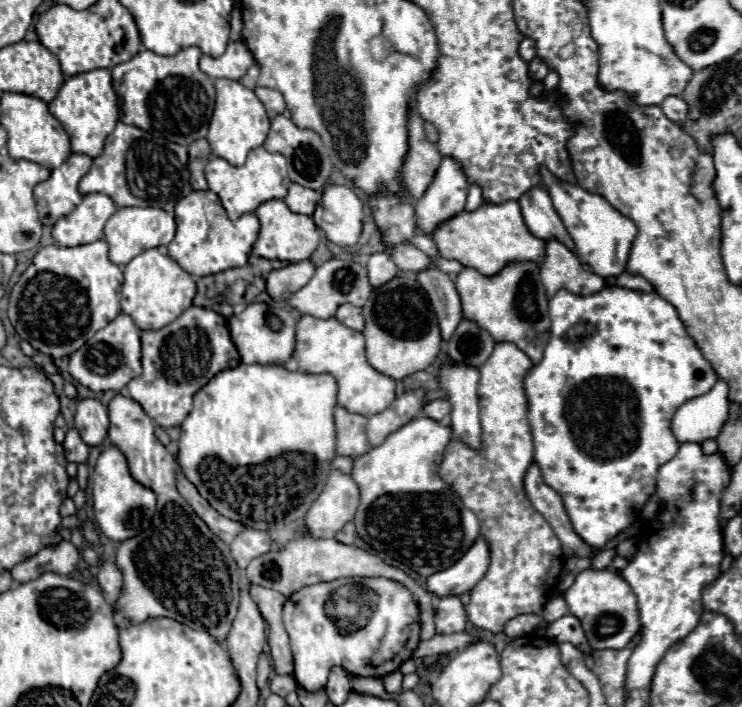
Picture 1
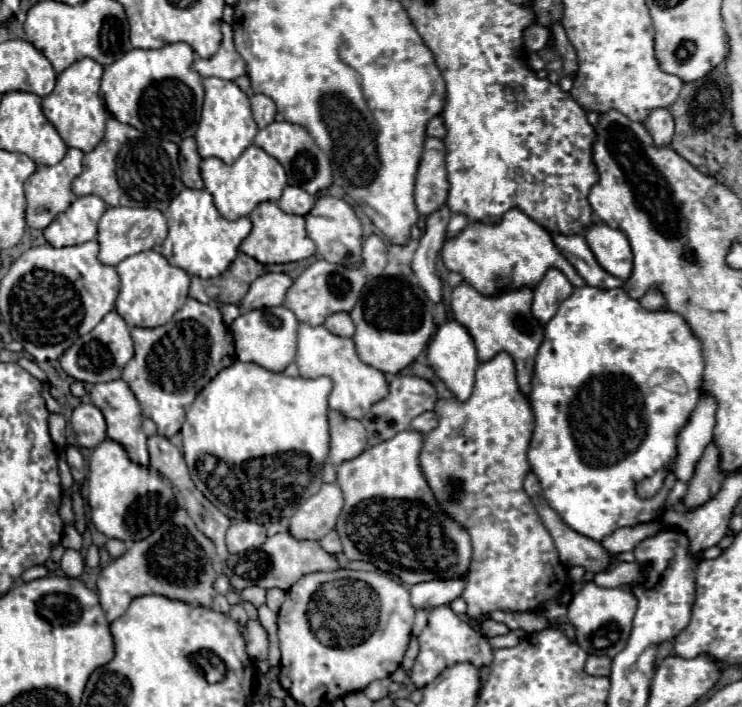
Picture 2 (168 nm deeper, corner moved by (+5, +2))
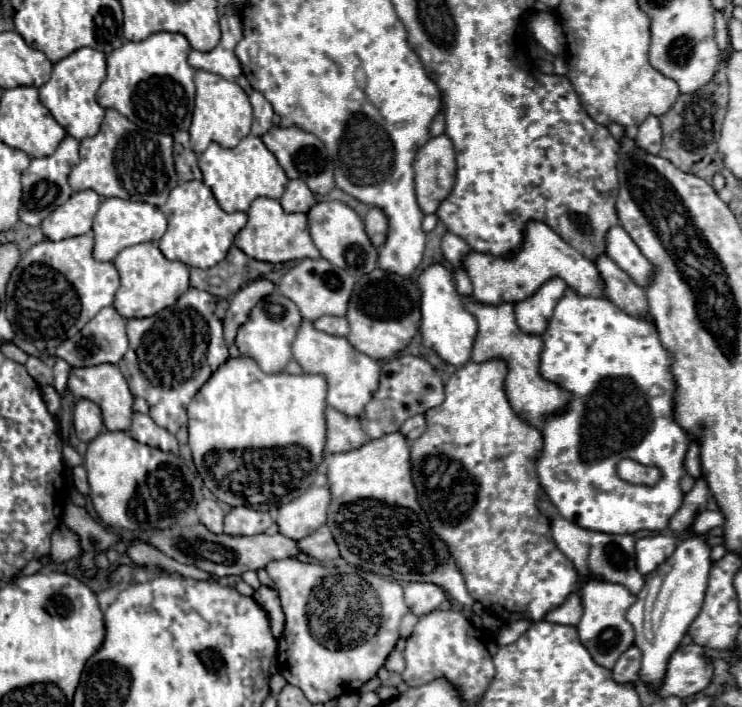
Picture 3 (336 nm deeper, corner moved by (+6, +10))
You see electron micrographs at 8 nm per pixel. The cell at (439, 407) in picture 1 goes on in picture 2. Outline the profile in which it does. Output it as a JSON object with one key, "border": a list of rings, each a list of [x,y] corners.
{"border":[[[424,412],[412,420],[412,430],[420,432],[420,434],[428,434],[436,426],[438,426],[438,418],[434,412]]]}

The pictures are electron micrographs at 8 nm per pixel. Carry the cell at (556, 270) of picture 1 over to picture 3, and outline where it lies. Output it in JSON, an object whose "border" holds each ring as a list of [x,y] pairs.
{"border":[[[551,278],[535,294],[525,298],[523,302],[517,302],[515,316],[517,316],[519,328],[529,334],[543,334],[553,314],[555,302],[559,302],[565,288],[567,288],[565,280]]]}

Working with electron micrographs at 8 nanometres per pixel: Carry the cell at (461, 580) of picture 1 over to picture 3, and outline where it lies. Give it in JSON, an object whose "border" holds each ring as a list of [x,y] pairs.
{"border":[[[407,582],[405,584],[405,602],[409,610],[417,616],[423,616],[435,608],[447,598],[445,590],[431,582]]]}

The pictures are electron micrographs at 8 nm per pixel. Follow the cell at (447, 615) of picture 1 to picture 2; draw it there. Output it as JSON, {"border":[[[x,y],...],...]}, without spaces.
{"border":[[[440,606],[440,608],[430,610],[428,626],[418,636],[418,644],[420,644],[420,652],[416,656],[416,664],[410,670],[410,680],[416,688],[424,688],[448,666],[454,666],[460,662],[470,662],[472,666],[482,668],[492,662],[492,648],[490,648],[488,640],[480,632],[472,630],[472,626],[466,620],[462,620],[458,614],[454,614],[450,610],[450,606]]]}

